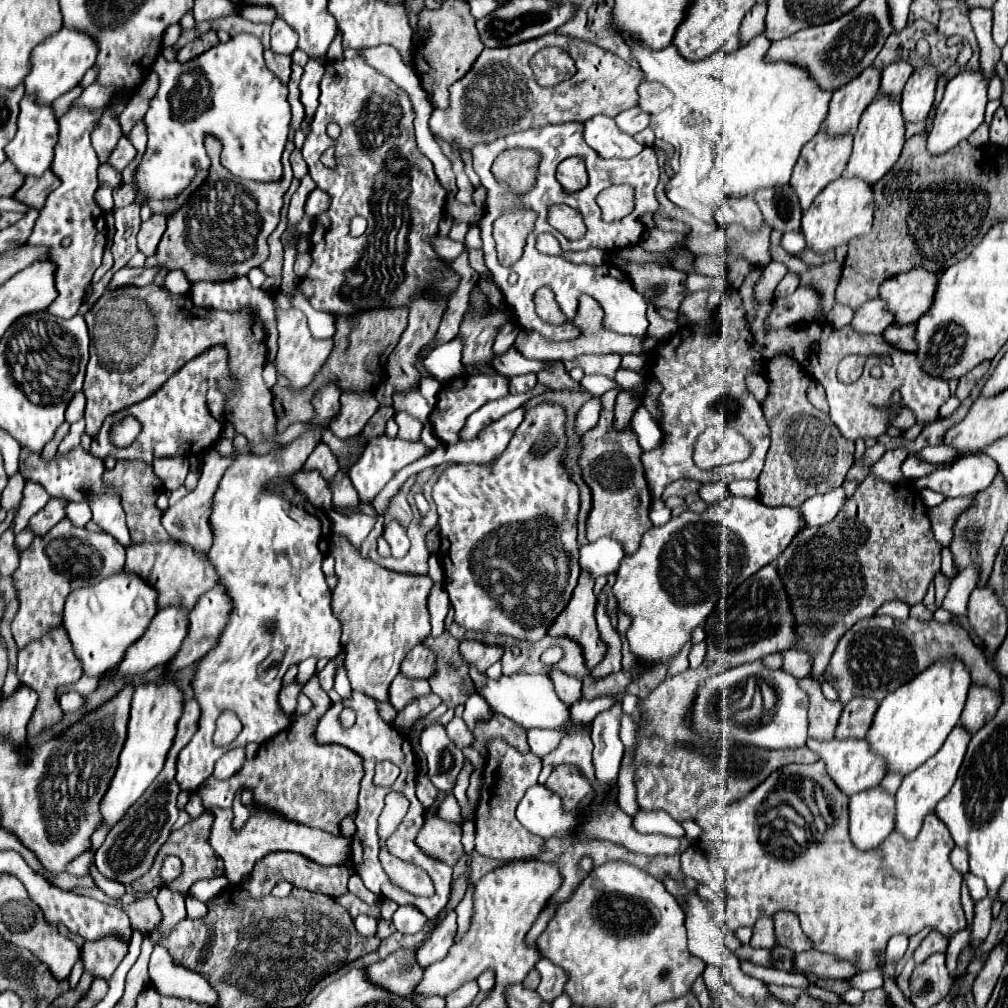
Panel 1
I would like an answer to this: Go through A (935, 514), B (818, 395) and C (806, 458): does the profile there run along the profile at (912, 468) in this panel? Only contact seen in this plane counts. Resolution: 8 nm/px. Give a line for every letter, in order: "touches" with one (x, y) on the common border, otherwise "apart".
A: apart
B: apart
C: apart

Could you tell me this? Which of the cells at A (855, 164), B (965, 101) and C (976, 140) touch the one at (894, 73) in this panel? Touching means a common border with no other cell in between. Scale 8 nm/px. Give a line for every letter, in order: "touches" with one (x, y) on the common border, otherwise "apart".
A: touches (890, 94)
B: apart
C: apart

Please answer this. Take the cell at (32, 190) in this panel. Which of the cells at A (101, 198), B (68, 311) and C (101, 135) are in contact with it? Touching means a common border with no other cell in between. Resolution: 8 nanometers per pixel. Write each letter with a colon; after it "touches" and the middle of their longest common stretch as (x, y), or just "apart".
A: apart
B: touches (55, 188)
C: apart

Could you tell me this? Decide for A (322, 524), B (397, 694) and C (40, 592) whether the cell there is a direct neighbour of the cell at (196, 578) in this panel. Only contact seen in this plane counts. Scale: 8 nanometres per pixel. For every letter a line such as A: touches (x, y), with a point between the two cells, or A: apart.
A: touches (214, 567)
B: apart
C: touches (125, 558)

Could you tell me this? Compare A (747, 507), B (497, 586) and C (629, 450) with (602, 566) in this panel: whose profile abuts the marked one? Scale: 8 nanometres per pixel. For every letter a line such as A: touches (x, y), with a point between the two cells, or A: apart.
A: touches (620, 564)
B: touches (579, 558)
C: touches (612, 538)

